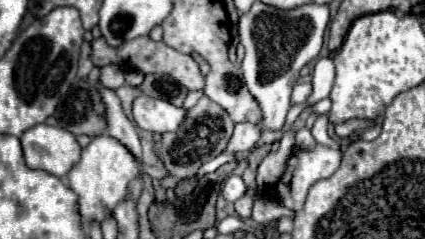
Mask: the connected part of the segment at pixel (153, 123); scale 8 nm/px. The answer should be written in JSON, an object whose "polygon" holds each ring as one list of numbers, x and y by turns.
{"polygon":[[141,94,133,102,133,120,139,128,149,132,173,132,183,122,187,110,173,106,167,100]]}

